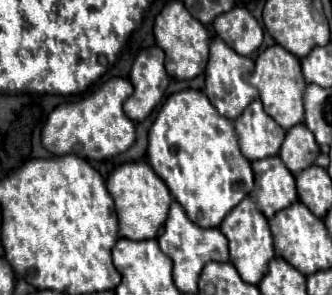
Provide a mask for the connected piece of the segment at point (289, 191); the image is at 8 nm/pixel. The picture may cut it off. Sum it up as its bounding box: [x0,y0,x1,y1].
[252,155,298,219]

